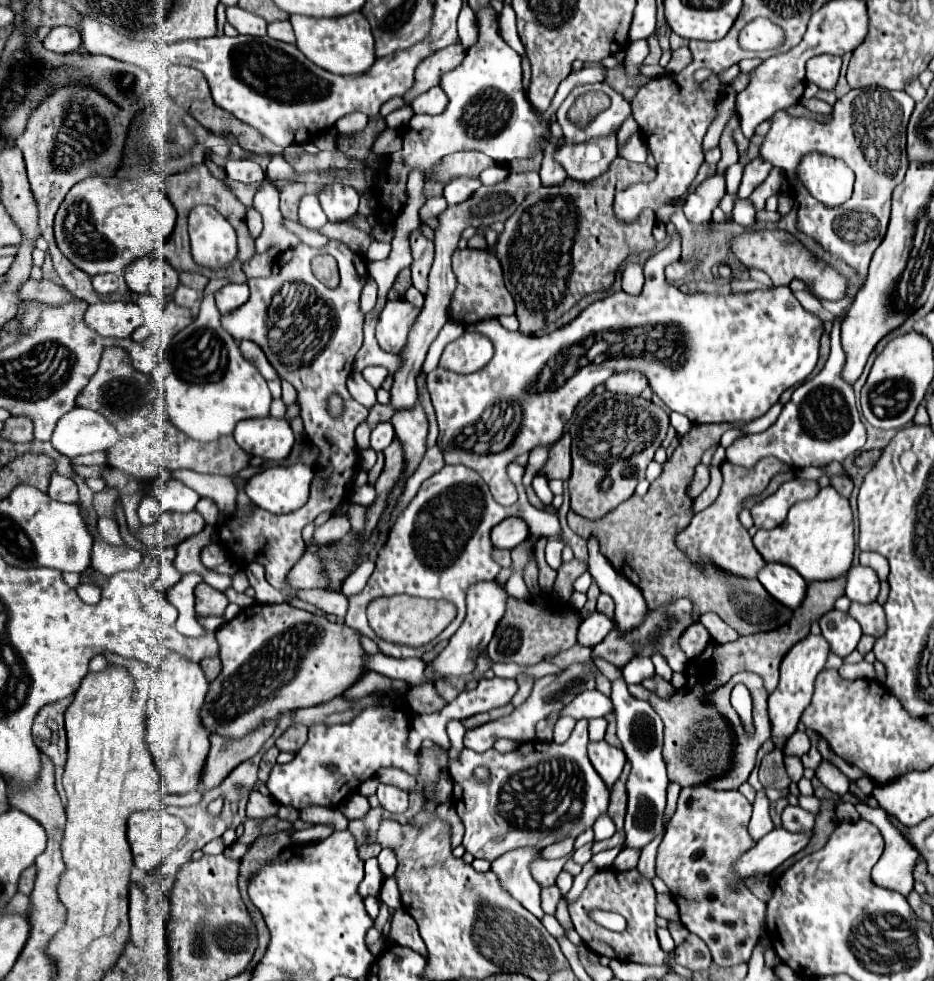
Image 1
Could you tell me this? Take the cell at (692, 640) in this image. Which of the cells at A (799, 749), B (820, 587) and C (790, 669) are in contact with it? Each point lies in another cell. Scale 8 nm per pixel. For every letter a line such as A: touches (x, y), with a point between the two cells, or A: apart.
A: apart
B: touches (700, 652)
C: apart

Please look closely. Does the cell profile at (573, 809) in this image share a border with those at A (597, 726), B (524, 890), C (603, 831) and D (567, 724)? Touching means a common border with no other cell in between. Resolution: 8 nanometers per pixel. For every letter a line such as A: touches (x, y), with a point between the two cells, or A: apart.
A: touches (588, 730)
B: touches (516, 848)
C: touches (597, 817)
D: touches (569, 735)

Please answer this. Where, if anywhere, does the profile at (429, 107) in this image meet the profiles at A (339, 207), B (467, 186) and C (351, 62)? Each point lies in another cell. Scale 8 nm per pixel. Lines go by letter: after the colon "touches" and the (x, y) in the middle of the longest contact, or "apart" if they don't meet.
A: apart
B: apart
C: apart

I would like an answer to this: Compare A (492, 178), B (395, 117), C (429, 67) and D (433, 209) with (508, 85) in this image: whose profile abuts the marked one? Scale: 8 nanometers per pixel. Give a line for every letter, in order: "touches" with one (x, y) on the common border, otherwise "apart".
A: touches (501, 164)
B: touches (409, 121)
C: touches (453, 69)
D: touches (434, 196)

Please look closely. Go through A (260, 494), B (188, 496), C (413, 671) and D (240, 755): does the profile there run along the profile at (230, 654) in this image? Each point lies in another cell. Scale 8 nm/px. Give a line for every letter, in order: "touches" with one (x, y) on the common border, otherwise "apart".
A: apart
B: apart
C: touches (363, 661)
D: touches (246, 734)

